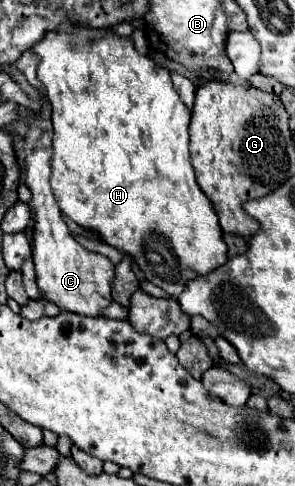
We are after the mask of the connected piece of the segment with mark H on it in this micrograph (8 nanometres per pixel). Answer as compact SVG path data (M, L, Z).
M66 24L58 28L58 32L50 32L50 36L44 36L42 42L32 46L32 52L40 56L38 64L38 80L48 92L48 100L52 104L52 124L54 124L54 158L52 158L52 190L58 200L60 210L74 220L80 228L92 230L100 236L102 242L114 246L120 252L126 252L134 258L134 262L144 272L146 280L154 286L168 292L172 298L178 298L180 292L186 288L184 282L192 280L194 276L208 276L214 268L222 266L226 256L226 244L222 238L222 228L218 224L216 212L210 204L210 200L204 196L200 186L196 184L194 168L190 164L190 152L188 152L188 124L190 124L190 110L182 104L178 92L172 86L170 74L166 70L156 70L156 62L150 56L142 56L134 50L134 44L130 38L120 38L108 30L94 30L94 28L78 28L74 24Z

